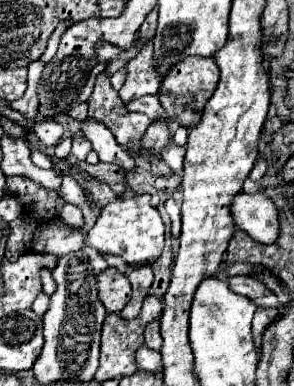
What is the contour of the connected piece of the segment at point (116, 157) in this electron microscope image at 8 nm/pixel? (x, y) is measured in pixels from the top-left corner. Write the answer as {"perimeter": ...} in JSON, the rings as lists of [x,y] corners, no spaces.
{"perimeter":[[[89,118],[85,122],[81,122],[81,128],[85,132],[85,138],[93,144],[93,150],[99,154],[101,162],[117,164],[123,170],[135,170],[133,156],[123,146],[117,144],[117,140],[113,138],[111,130],[107,130],[99,122],[91,122]]]}

